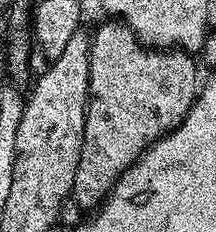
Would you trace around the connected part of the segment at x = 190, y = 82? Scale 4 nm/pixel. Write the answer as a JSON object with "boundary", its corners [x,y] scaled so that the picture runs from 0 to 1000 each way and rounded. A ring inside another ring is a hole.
{"boundary":[[[528,78],[495,91],[495,103],[463,108],[417,155],[417,435],[398,444],[389,612],[370,647],[370,716],[352,716],[352,784],[333,832],[338,875],[412,905],[449,901],[509,841],[542,776],[639,694],[676,638],[801,552],[824,552],[833,526],[852,526],[926,392],[917,276],[898,263],[912,254],[884,228],[796,207],[685,207],[644,181],[634,147],[588,103]]]}

